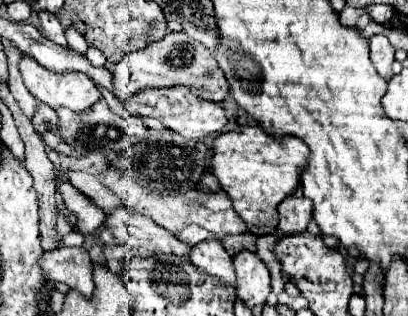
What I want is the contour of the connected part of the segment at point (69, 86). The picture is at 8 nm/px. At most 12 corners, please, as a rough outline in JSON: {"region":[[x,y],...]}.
{"region":[[23,57],[29,93],[75,113],[101,99],[85,73],[55,73]]}

